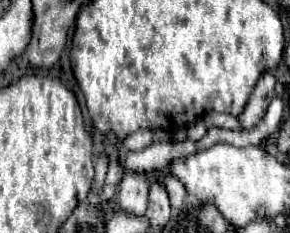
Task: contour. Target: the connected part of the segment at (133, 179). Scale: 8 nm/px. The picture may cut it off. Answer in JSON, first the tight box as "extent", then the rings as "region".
{"extent":[116,173,164,217],"region":[[[124,173],[118,185],[118,197],[116,197],[116,203],[120,205],[120,209],[130,215],[144,217],[148,193],[150,193],[150,181],[162,181],[164,185],[162,175],[150,177],[148,173]]]}

